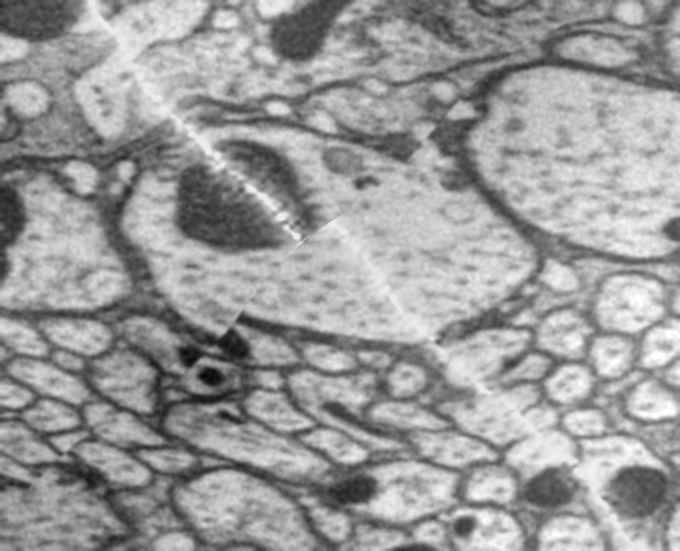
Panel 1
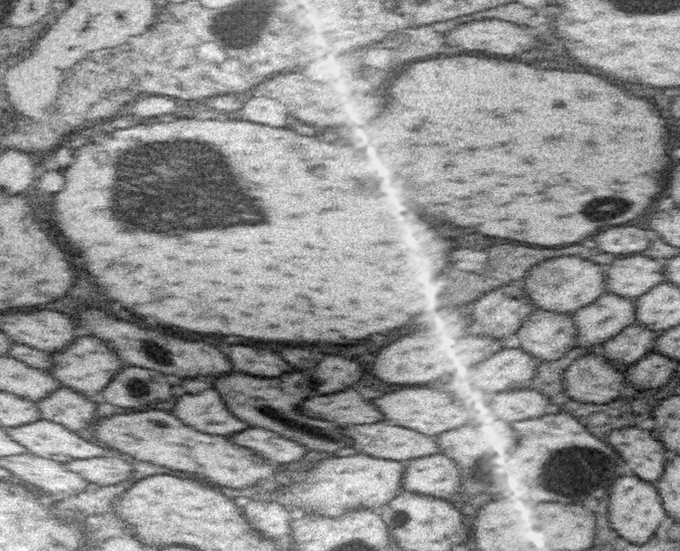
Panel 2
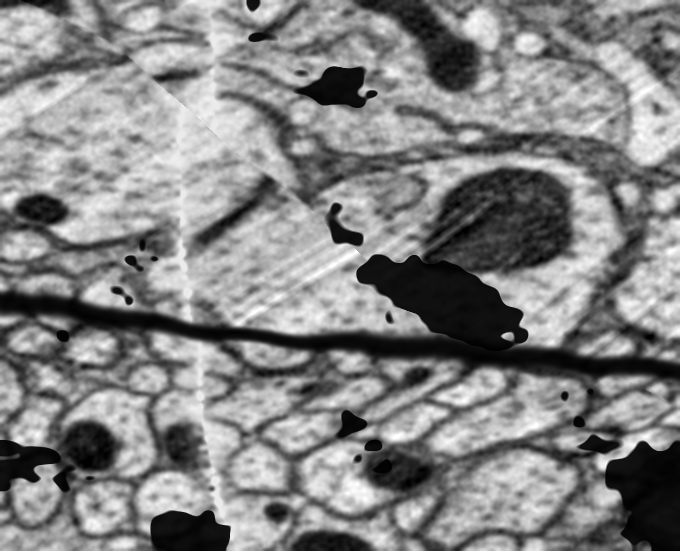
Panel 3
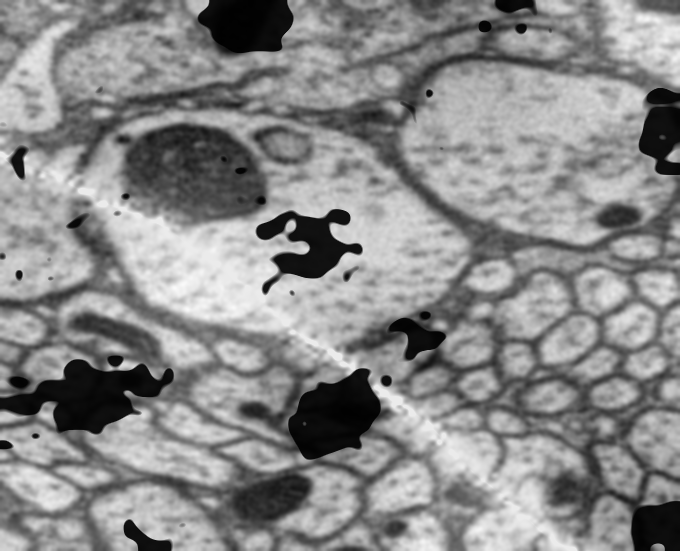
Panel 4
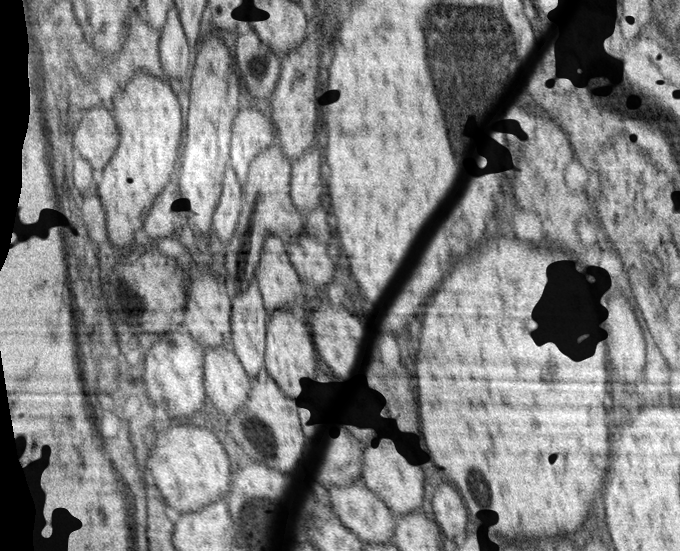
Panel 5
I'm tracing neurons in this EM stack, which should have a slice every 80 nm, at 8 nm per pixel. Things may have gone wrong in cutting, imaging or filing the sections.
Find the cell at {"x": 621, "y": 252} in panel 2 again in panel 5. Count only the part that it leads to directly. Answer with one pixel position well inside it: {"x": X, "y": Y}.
{"x": 448, "y": 512}

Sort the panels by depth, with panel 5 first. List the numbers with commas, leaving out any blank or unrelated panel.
5, 2, 1, 3, 4

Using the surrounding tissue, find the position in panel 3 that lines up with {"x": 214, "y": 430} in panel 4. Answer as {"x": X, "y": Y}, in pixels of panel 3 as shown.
{"x": 462, "y": 396}

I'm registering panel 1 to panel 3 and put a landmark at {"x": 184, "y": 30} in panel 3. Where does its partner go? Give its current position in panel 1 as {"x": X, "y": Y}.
{"x": 596, "y": 24}

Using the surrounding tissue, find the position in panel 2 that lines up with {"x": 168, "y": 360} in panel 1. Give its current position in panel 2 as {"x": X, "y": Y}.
{"x": 118, "y": 348}

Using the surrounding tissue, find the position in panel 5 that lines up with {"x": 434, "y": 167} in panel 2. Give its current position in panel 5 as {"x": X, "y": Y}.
{"x": 477, "y": 313}

